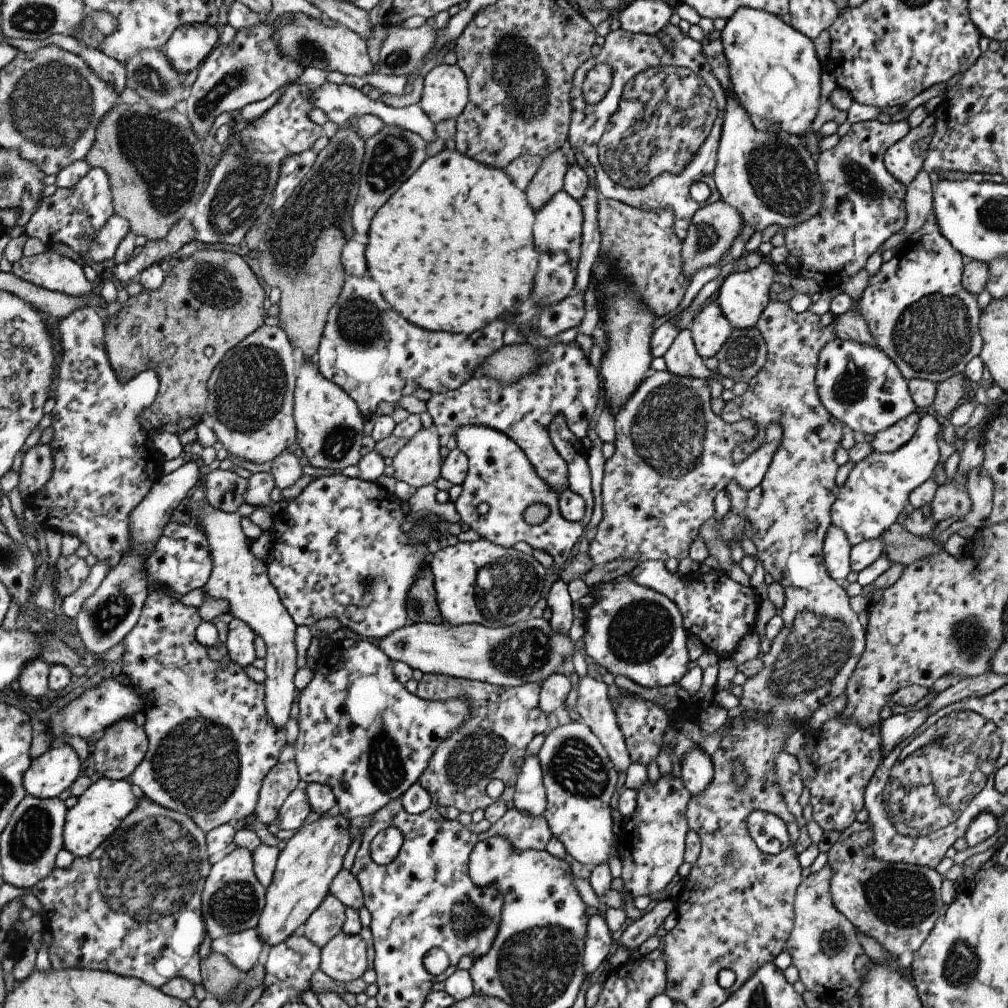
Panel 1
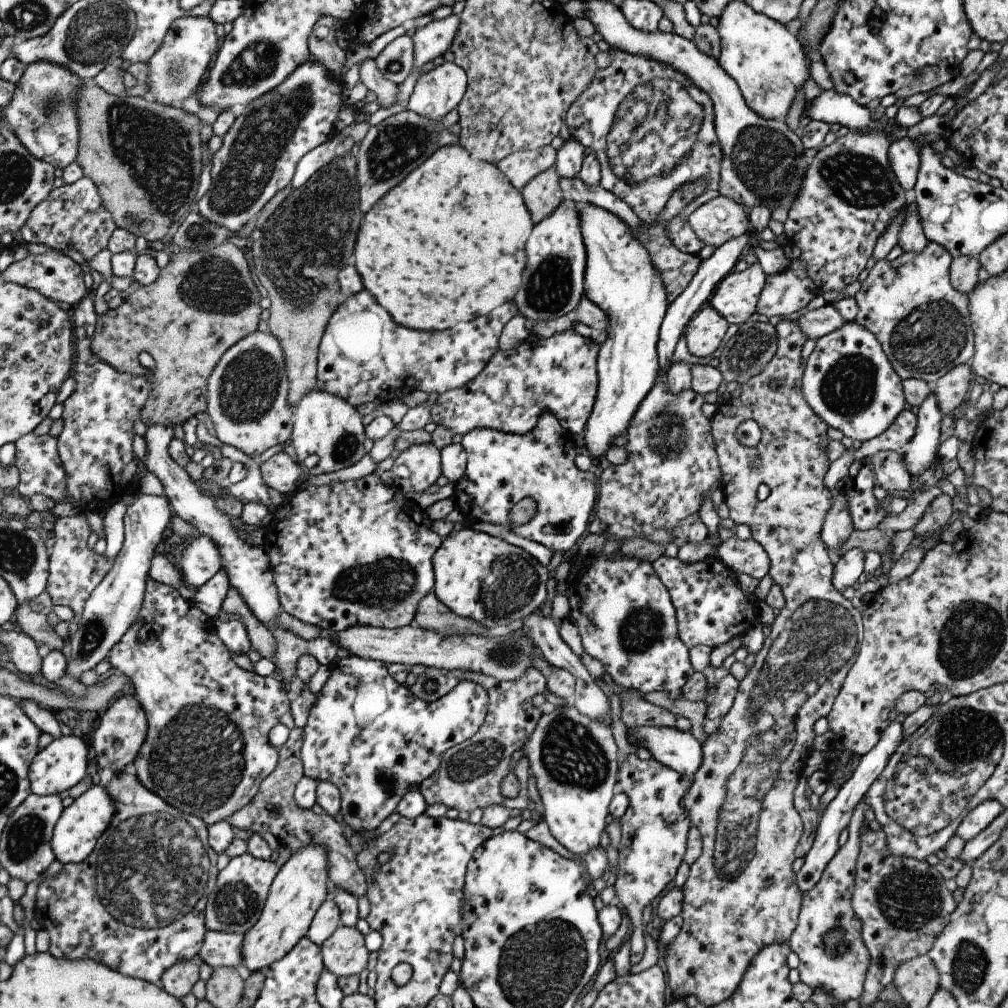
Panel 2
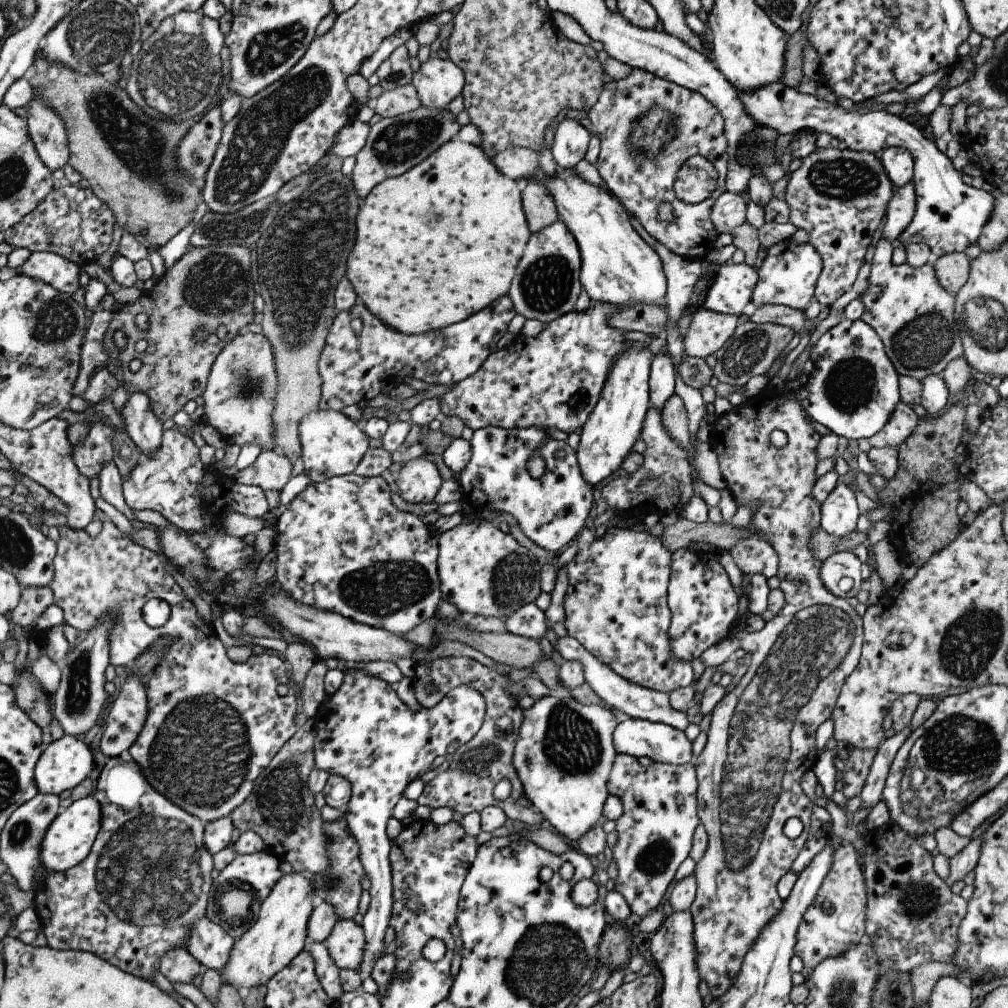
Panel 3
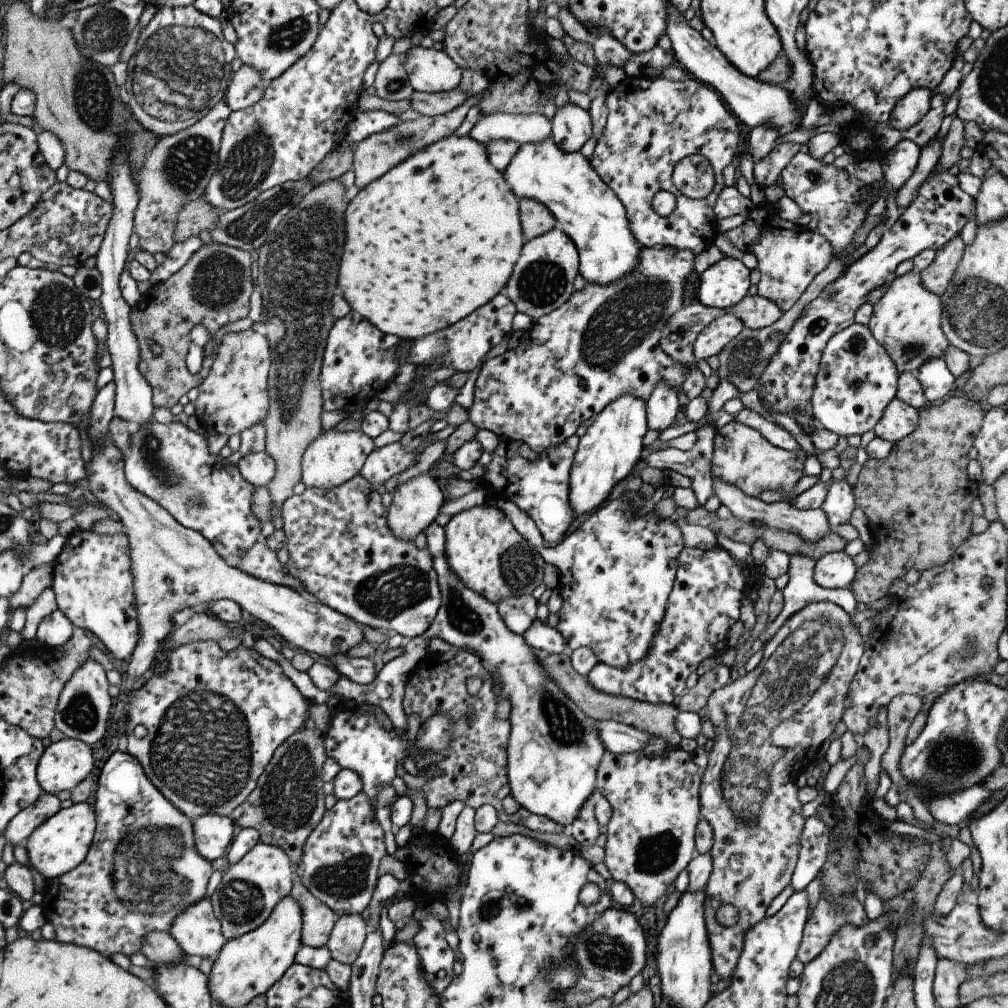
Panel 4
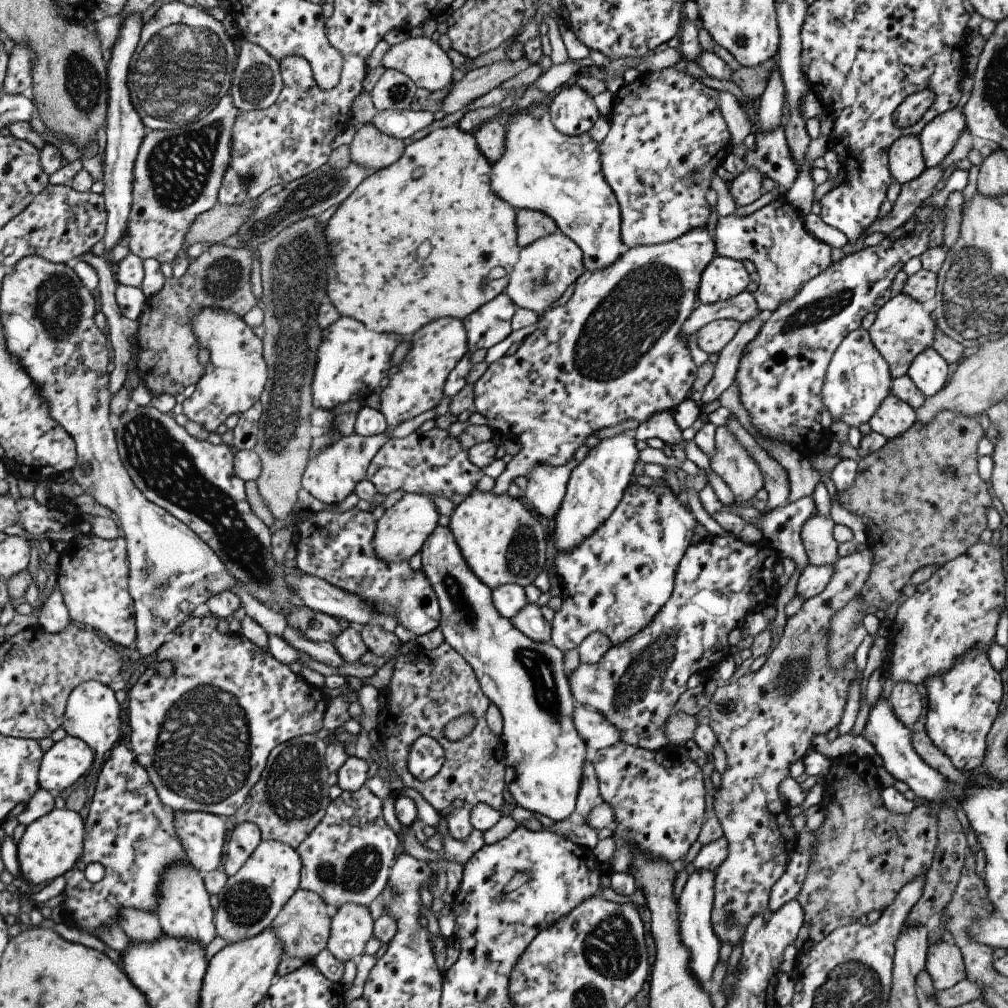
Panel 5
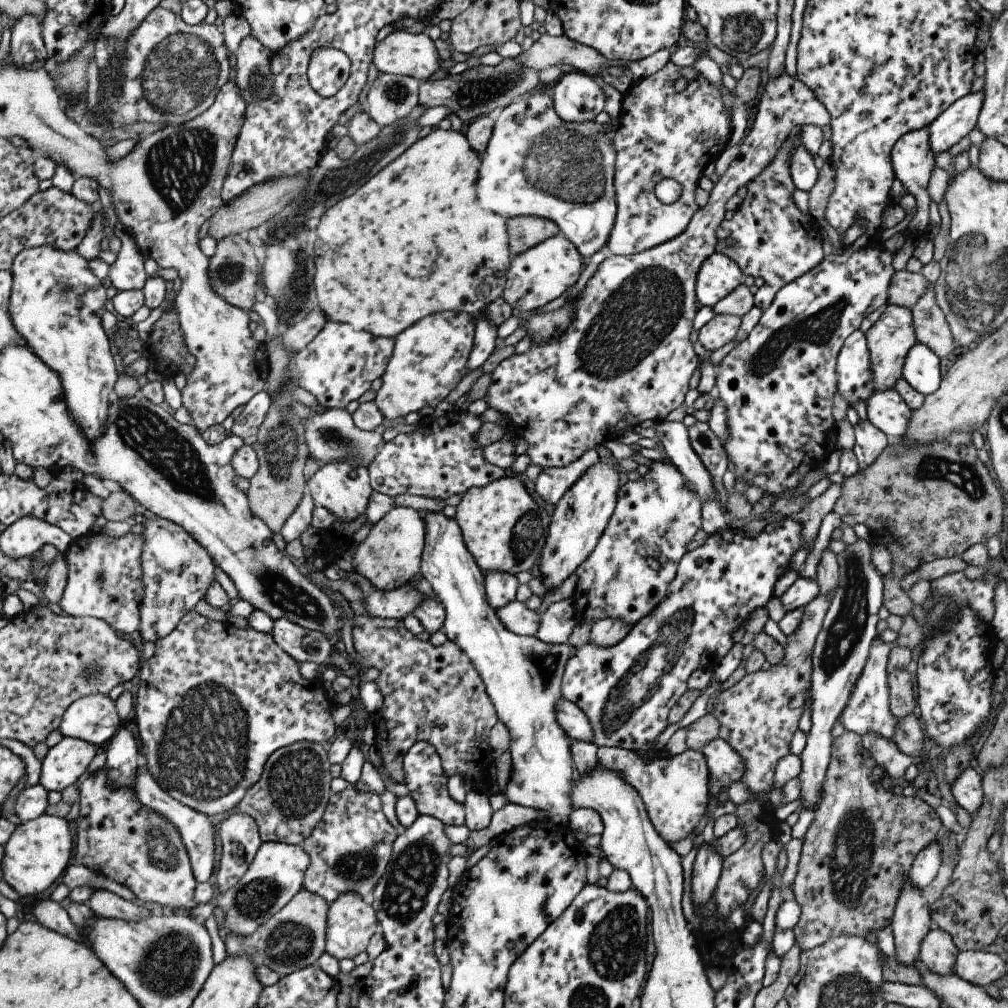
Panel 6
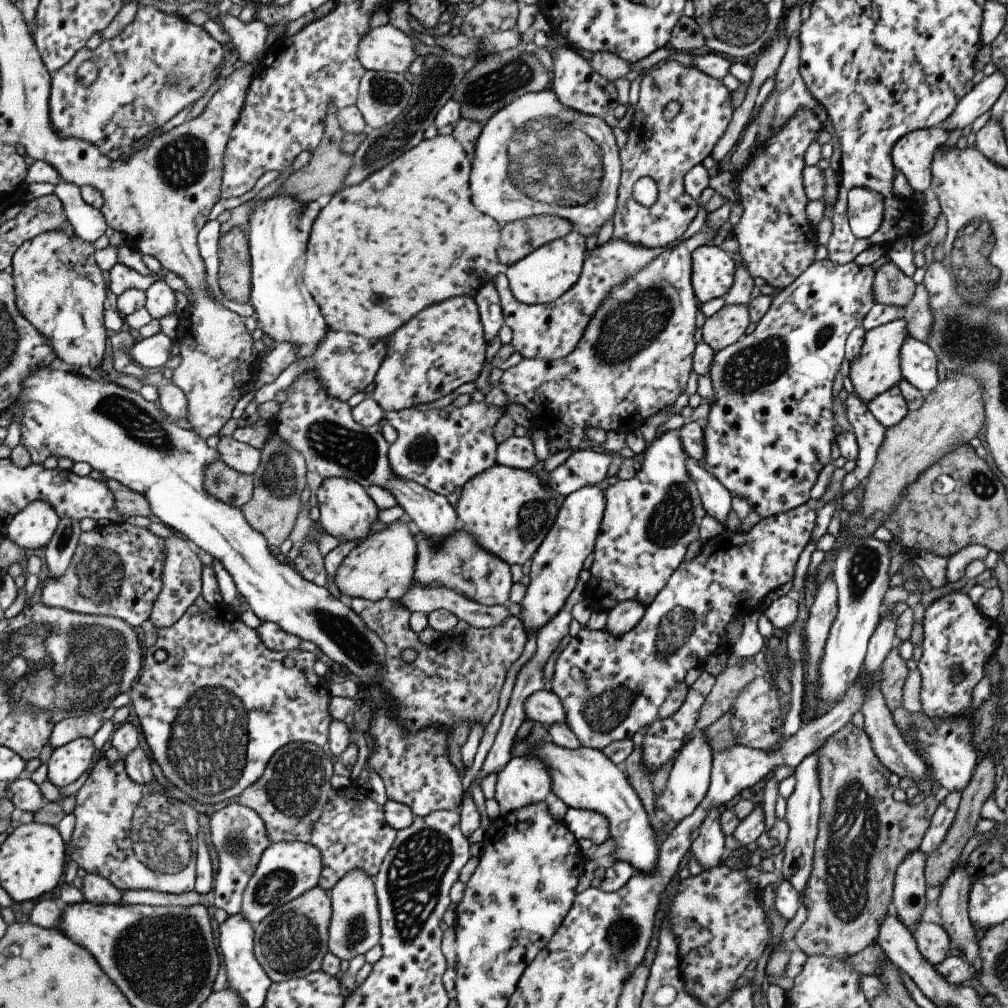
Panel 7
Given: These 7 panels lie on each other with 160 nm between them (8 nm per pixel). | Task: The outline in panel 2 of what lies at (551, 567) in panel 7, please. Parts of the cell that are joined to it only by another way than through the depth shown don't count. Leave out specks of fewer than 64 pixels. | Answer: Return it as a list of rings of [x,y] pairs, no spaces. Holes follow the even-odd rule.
[[[578,204],[578,208],[580,233],[585,249],[583,295],[605,313],[609,323],[607,339],[600,344],[596,358],[595,400],[585,423],[582,442],[582,446],[589,452],[589,458],[599,458],[613,446],[617,436],[624,434],[639,403],[655,384],[660,367],[656,342],[668,300],[662,278],[658,270],[654,269],[647,249],[630,233],[630,228],[615,214],[594,204]]]

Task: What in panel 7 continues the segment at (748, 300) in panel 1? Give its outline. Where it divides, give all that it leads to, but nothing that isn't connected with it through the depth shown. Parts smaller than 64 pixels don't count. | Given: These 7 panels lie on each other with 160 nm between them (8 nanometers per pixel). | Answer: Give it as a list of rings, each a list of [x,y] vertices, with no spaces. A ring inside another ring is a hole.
[[[714,245],[692,250],[691,286],[699,304],[722,297],[731,288],[735,265],[728,253]]]

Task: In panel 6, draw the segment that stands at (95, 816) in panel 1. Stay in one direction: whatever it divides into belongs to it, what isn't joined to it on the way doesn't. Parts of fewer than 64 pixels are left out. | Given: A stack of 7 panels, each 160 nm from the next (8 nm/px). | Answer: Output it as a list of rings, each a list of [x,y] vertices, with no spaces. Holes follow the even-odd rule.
[[[42,814],[35,819],[20,823],[9,836],[4,847],[2,873],[4,881],[19,897],[34,895],[47,890],[65,870],[73,848],[73,838],[69,824],[57,815]]]

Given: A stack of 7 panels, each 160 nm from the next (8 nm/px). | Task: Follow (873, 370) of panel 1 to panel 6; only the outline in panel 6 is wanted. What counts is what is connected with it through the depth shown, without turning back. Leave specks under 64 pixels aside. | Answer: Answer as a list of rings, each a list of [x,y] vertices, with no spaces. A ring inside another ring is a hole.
[[[859,330],[849,334],[835,362],[835,390],[850,408],[857,401],[866,401],[874,393],[873,368],[865,335]]]

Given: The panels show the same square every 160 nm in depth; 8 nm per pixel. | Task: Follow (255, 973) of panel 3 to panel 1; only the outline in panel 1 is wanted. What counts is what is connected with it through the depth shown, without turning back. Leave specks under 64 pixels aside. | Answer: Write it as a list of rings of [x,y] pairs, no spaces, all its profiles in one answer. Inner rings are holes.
[[[333,810],[320,816],[313,823],[303,826],[291,838],[285,840],[284,849],[278,851],[275,870],[264,894],[265,904],[254,928],[258,939],[263,944],[272,947],[291,936],[295,932],[295,928],[301,926],[328,895],[328,886],[341,868],[343,855],[351,843],[347,835],[348,823],[349,821],[344,816]]]

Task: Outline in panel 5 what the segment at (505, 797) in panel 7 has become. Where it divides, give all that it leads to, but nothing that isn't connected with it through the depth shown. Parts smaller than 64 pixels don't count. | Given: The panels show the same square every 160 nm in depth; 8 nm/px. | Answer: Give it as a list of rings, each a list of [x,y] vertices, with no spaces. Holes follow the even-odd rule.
[[[436,527],[435,530],[433,530],[433,533],[425,538],[425,542],[423,542],[419,554],[421,554],[420,570],[423,570],[425,578],[429,580],[429,584],[431,584],[433,593],[438,601],[440,616],[437,627],[439,627],[439,630],[441,630],[441,633],[443,634],[444,642],[450,648],[453,648],[453,650],[471,666],[473,674],[475,674],[475,678],[477,678],[477,683],[481,688],[481,693],[489,700],[490,704],[492,703],[497,706],[497,710],[499,710],[499,714],[501,714],[502,728],[500,740],[504,742],[505,769],[508,773],[508,776],[506,777],[506,787],[513,797],[515,806],[523,808],[528,812],[545,816],[553,822],[568,818],[575,809],[579,786],[581,786],[581,774],[583,774],[583,766],[585,766],[587,746],[585,746],[583,738],[577,734],[577,730],[575,730],[575,726],[573,726],[573,708],[575,708],[577,704],[575,703],[575,698],[570,696],[568,678],[565,676],[563,670],[563,653],[557,650],[557,648],[554,648],[549,642],[533,642],[533,640],[526,638],[511,622],[509,622],[509,620],[497,613],[497,610],[493,607],[489,588],[481,584],[481,582],[477,580],[477,576],[469,570],[467,564],[465,564],[465,560],[463,560],[461,554],[459,554],[457,544],[455,544],[455,540],[448,527]]]

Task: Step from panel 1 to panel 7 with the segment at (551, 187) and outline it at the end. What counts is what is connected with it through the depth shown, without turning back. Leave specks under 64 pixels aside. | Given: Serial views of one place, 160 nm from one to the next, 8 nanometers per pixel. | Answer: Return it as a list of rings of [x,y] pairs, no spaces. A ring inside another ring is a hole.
[[[531,215],[505,223],[500,228],[500,244],[496,248],[498,261],[505,267],[512,265],[540,246],[563,238],[571,230],[569,221],[555,215]]]

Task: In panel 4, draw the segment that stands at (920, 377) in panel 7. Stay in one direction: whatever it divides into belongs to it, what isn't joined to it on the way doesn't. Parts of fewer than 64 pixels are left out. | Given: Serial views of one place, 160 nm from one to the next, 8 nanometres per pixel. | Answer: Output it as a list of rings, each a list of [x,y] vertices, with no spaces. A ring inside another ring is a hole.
[[[942,357],[931,358],[929,362],[921,364],[915,372],[915,376],[919,380],[923,397],[928,402],[935,402],[935,400],[941,400],[943,396],[947,396],[955,381],[947,370]]]

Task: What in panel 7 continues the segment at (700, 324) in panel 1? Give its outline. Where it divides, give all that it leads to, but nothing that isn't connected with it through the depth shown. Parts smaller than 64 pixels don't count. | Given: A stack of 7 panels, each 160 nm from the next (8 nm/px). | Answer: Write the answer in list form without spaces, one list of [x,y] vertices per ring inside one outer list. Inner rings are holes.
[[[724,304],[715,314],[705,319],[701,327],[702,341],[716,353],[745,336],[748,323],[746,305]]]

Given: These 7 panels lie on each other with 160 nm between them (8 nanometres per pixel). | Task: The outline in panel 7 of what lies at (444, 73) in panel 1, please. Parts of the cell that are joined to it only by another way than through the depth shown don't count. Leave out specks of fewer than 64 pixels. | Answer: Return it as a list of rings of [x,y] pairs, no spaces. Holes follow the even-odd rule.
[[[391,24],[369,28],[358,42],[357,60],[364,70],[403,73],[416,58],[412,41]]]

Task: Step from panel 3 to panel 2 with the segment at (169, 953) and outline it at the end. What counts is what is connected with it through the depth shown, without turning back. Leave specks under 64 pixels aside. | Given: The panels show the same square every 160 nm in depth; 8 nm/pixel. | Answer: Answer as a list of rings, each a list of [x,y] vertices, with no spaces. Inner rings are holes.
[[[193,958],[171,965],[160,976],[161,988],[176,999],[185,996],[191,990],[191,986],[198,980],[197,967],[199,963],[197,958]]]

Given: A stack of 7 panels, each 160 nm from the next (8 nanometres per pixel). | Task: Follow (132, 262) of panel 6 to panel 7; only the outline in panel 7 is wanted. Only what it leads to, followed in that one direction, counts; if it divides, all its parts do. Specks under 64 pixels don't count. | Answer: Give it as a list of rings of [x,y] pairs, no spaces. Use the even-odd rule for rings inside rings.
[[[117,262],[107,272],[107,290],[114,297],[127,289],[144,291],[150,284],[159,281],[160,277],[160,272],[141,276],[135,270],[131,270],[131,268],[127,268],[124,264]]]

